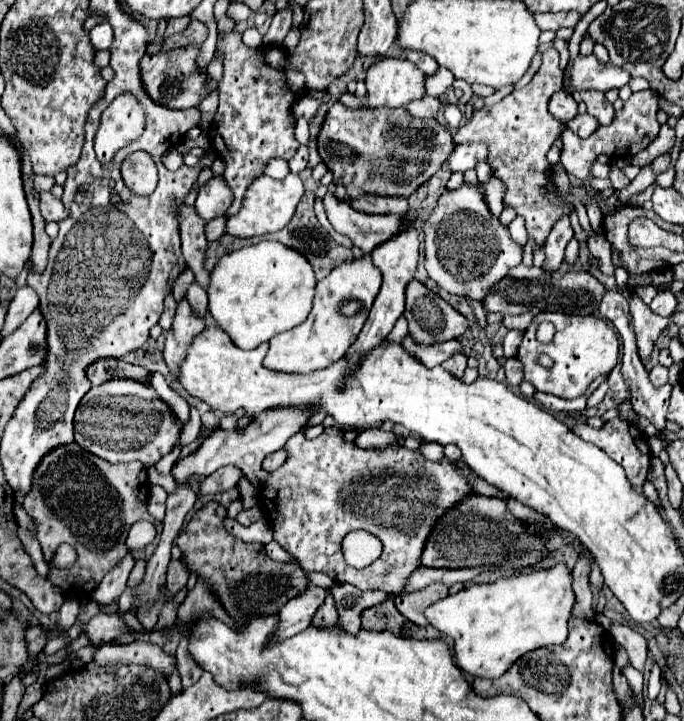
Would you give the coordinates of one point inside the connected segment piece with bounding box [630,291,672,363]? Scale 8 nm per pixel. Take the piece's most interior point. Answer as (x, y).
(648, 326)

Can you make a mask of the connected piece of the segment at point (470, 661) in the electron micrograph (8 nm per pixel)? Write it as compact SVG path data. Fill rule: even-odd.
M556 563L550 569L504 577L496 583L474 583L430 605L426 617L430 625L448 637L454 637L458 625L466 619L466 629L454 641L456 663L460 669L476 677L496 679L524 653L566 641L574 603L572 571L566 563Z

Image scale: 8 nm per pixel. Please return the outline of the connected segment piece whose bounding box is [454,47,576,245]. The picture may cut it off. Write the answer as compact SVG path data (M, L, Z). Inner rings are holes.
M554 47L544 51L544 61L542 67L538 69L538 73L534 75L534 79L520 91L512 91L510 95L506 95L500 103L492 105L492 107L484 106L481 109L475 109L472 117L466 121L466 127L462 127L456 135L454 135L454 143L474 143L474 141L482 141L482 143L490 143L490 155L488 161L494 169L494 175L500 177L506 183L506 197L504 197L504 205L510 205L516 209L518 215L522 215L526 219L526 229L528 235L532 235L536 239L536 243L544 243L552 225L564 215L570 213L570 205L576 203L574 197L562 197L558 191L558 199L556 201L548 201L546 191L550 187L554 187L552 183L552 165L546 161L546 151L552 147L552 143L556 141L556 137L562 131L562 123L558 119L554 119L554 115L550 115L548 111L548 101L552 97L552 93L562 89L562 69L558 67L558 51Z

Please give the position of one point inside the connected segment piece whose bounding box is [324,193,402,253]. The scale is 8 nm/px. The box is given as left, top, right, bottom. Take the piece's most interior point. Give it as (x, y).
(365, 231)

